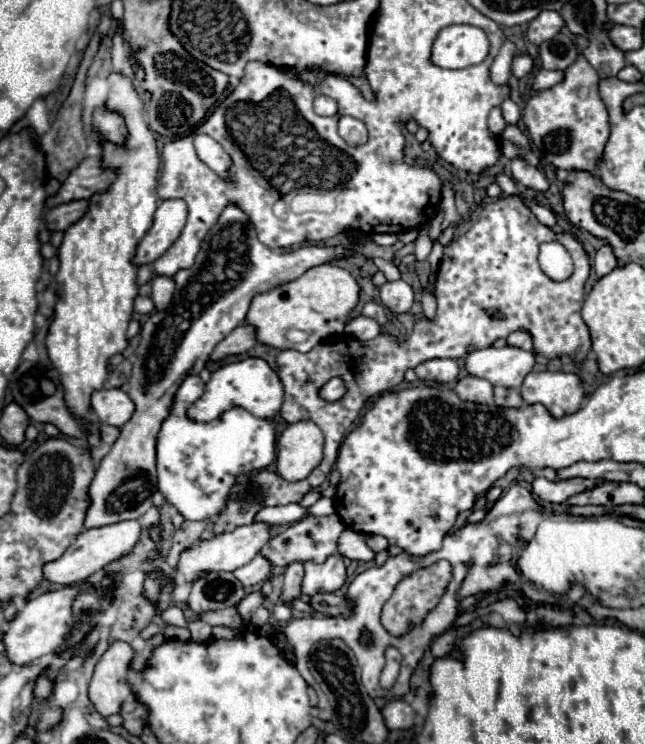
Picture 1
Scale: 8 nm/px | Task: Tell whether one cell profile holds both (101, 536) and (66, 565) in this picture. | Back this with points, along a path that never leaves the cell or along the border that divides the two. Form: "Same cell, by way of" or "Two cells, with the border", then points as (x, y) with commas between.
Same cell, by way of (85, 554)

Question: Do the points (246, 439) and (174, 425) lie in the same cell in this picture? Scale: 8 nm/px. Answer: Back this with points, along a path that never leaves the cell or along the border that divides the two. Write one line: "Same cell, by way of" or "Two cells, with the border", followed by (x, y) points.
Same cell, by way of (210, 434)

